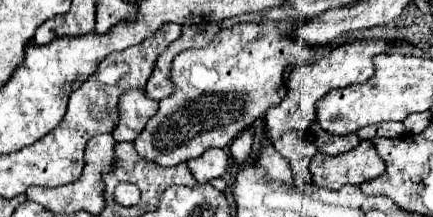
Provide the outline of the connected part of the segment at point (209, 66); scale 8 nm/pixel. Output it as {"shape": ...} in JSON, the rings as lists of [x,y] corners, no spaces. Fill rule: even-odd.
{"shape":[[[298,21],[238,23],[230,29],[220,29],[208,43],[208,47],[186,49],[178,53],[170,69],[174,91],[170,97],[160,101],[156,115],[150,117],[144,131],[134,141],[136,153],[146,161],[154,161],[162,167],[172,167],[200,157],[208,147],[226,147],[230,141],[234,141],[246,127],[260,119],[268,107],[274,107],[284,99],[284,67],[288,67],[290,63],[306,63],[314,57],[314,49],[310,45],[290,37],[296,23]]]}

